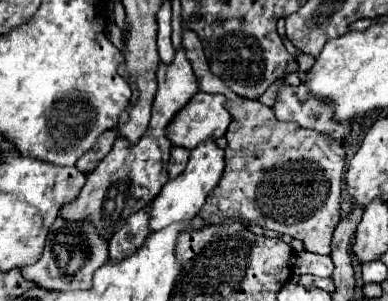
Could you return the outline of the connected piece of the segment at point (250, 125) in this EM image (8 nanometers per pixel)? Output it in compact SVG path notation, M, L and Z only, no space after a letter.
M185 24L183 46L199 78L199 88L211 94L225 94L233 116L225 134L225 170L221 182L209 192L201 214L205 214L211 224L219 224L225 218L241 218L245 226L259 224L261 228L299 238L309 252L331 254L331 234L341 220L343 144L321 132L305 130L297 126L297 122L281 122L269 106L233 94L223 80L209 70L199 36Z

